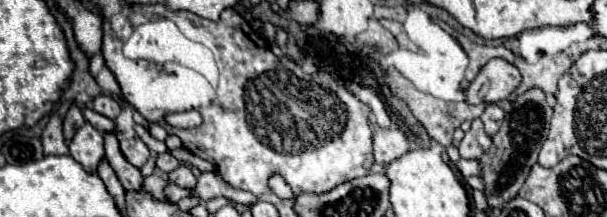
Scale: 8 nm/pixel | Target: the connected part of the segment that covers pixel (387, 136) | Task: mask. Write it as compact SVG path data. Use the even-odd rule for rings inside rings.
M374 128L374 158L376 158L376 162L390 164L390 162L398 160L402 154L406 154L406 150L412 150L412 148L414 148L414 144L406 136L406 132L398 130L398 128L390 128L390 130Z

